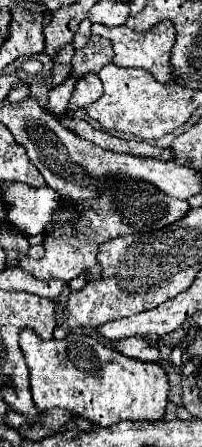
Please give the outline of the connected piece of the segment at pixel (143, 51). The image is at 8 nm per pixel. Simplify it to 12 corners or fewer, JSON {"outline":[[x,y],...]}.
{"outline":[[172,21],[134,31],[92,25],[108,37],[118,67],[148,71],[162,85],[176,83],[170,51]]}

